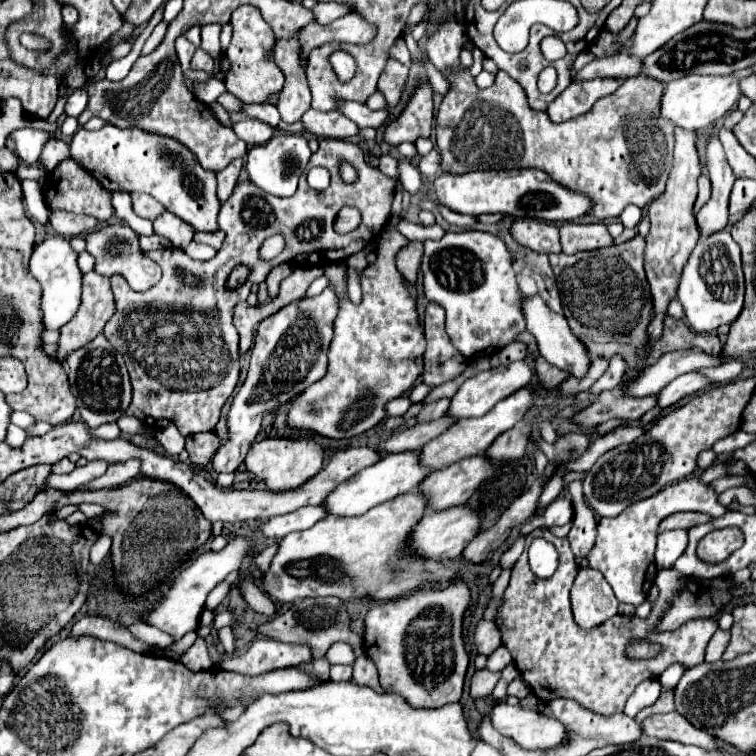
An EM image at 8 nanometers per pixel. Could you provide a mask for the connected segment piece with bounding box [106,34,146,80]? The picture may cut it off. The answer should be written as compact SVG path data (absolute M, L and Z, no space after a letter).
M140 34L140 36L134 40L134 46L132 46L130 54L124 56L124 58L120 58L120 60L116 60L116 62L112 62L112 64L108 66L108 70L106 70L106 78L108 78L108 80L122 80L122 78L130 72L134 60L140 56L140 50L142 50L142 46L144 46L144 40L146 40L146 36Z

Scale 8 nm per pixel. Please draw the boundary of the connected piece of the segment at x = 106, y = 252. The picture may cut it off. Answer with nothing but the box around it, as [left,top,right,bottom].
[86,226,160,290]

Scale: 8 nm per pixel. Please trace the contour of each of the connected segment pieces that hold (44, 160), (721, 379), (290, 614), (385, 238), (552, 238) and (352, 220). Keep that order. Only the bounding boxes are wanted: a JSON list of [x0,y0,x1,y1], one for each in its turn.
[[40,138,70,172],[698,358,744,384],[256,596,362,658],[288,218,426,438],[510,220,560,252],[336,208,360,232]]

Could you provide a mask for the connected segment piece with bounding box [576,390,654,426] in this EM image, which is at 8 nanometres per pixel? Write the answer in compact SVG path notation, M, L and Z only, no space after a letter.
M606 390L592 406L588 406L576 416L576 424L594 426L608 422L612 418L632 422L632 420L640 420L652 408L654 408L654 396L642 400L630 400L630 398L616 398L614 392Z

